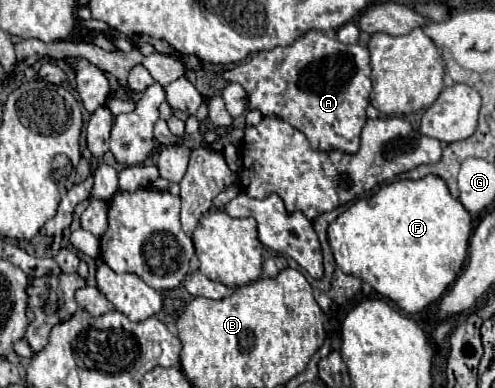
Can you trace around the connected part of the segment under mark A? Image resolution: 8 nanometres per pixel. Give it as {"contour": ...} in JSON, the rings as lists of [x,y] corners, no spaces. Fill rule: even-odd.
{"contour":[[[309,30],[293,44],[285,48],[263,50],[251,56],[245,62],[223,72],[223,78],[231,82],[239,82],[249,100],[249,108],[259,110],[261,114],[275,114],[301,130],[309,144],[315,150],[343,150],[357,152],[359,150],[359,134],[363,124],[367,122],[365,108],[369,106],[371,92],[371,68],[369,68],[369,52],[359,44],[343,44],[337,38],[329,38],[319,30]]]}

